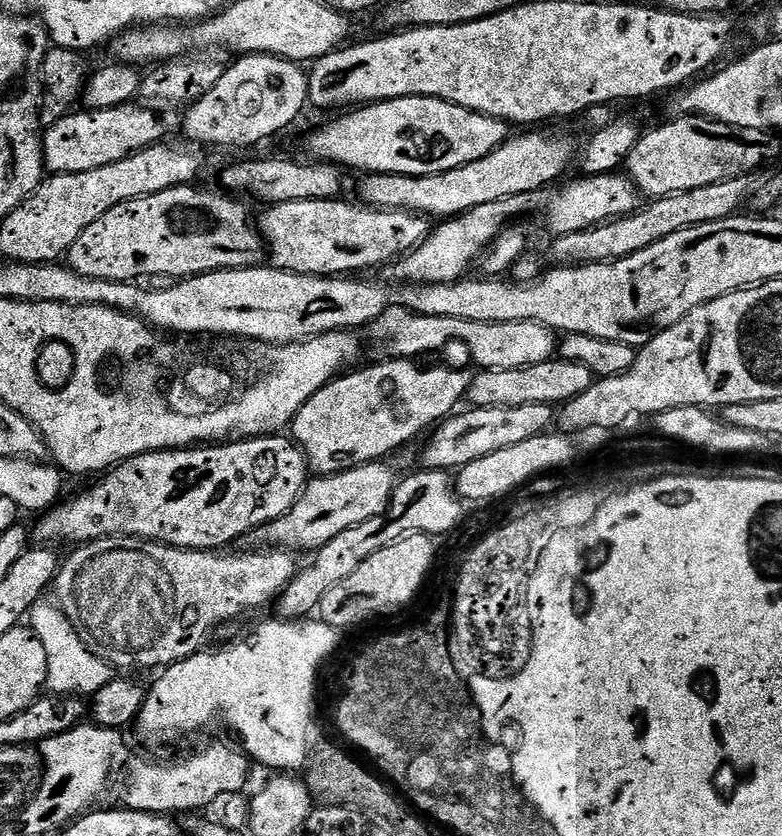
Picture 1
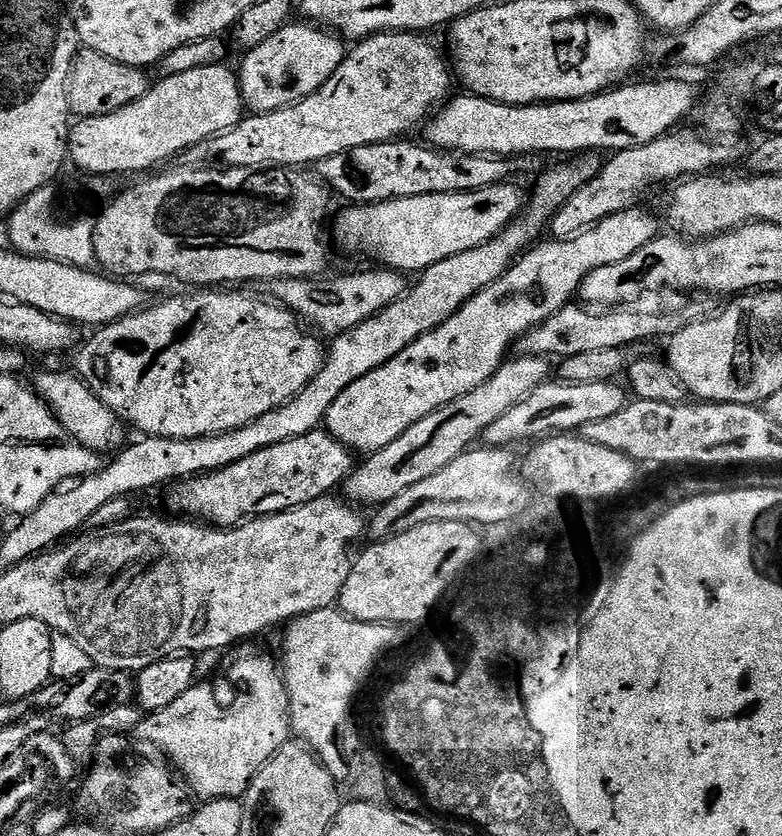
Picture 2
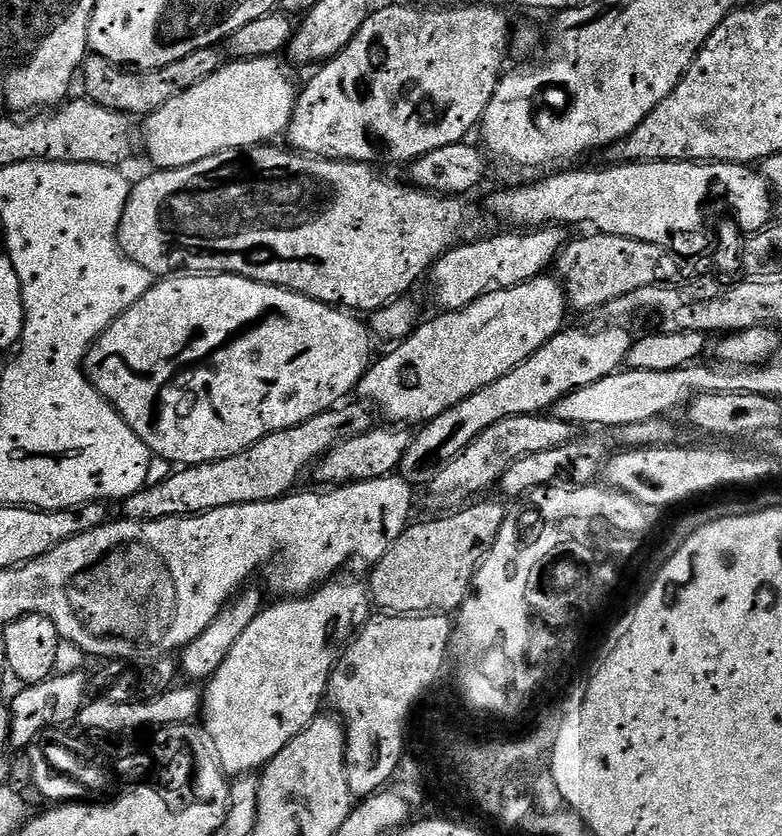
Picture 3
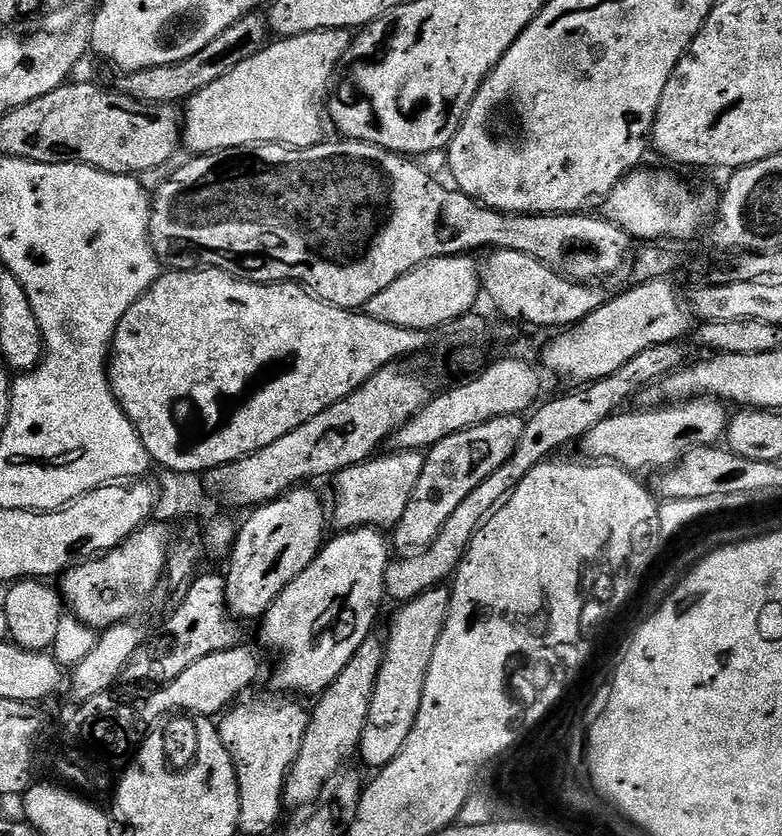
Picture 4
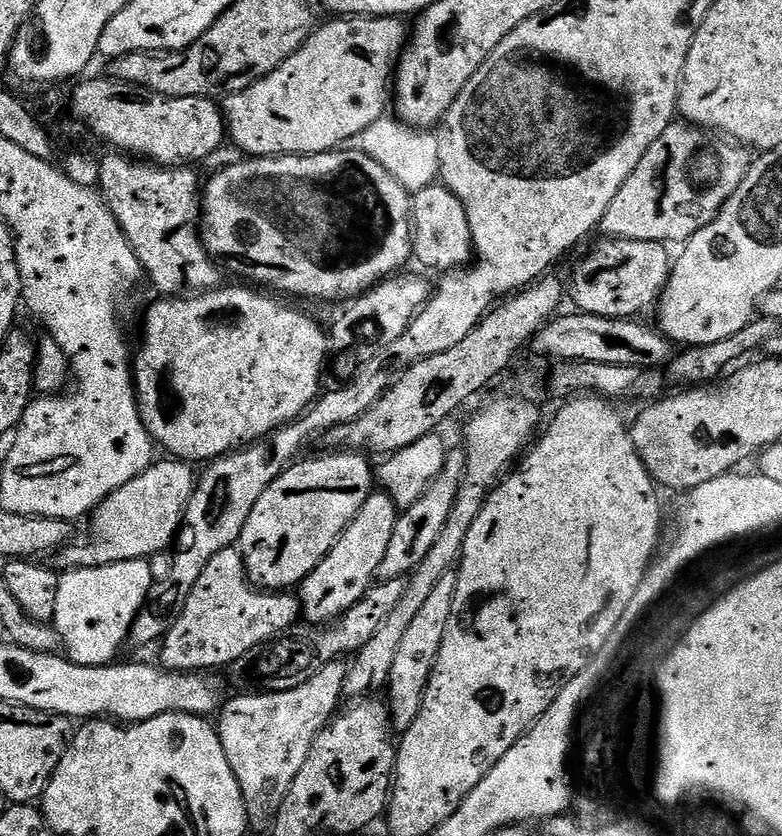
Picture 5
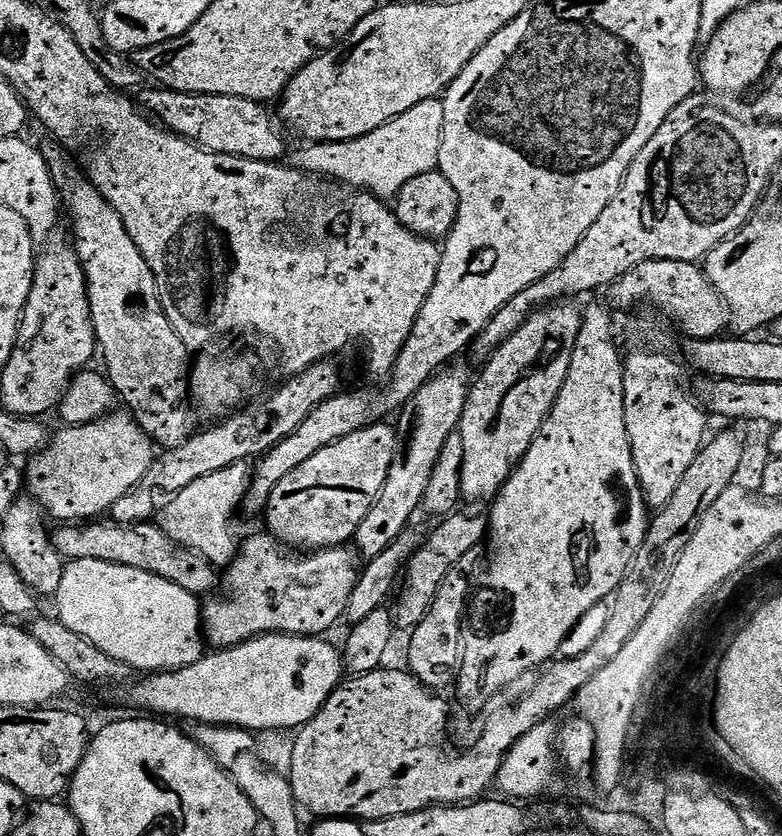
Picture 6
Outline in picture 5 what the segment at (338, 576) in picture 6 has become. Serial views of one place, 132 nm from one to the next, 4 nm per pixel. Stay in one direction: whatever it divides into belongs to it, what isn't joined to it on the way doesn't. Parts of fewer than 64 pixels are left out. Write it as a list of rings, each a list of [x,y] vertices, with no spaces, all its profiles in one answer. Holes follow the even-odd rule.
[[[233,546],[226,550],[218,550],[210,562],[206,562],[206,570],[202,570],[202,578],[194,582],[194,590],[190,590],[190,598],[186,598],[186,606],[182,614],[172,624],[172,629],[164,635],[160,648],[159,663],[169,672],[198,672],[224,668],[227,664],[235,665],[243,660],[250,650],[259,644],[267,644],[289,631],[288,627],[297,619],[301,619],[300,601],[291,591],[269,592],[255,587],[248,578],[244,568],[244,558],[239,547]]]

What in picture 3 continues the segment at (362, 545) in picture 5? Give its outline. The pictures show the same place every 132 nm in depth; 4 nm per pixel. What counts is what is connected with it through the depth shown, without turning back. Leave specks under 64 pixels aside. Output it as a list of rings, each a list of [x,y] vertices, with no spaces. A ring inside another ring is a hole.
[[[348,574],[337,575],[306,596],[284,598],[288,600],[269,608],[267,605],[246,626],[230,654],[226,654],[226,662],[207,681],[202,692],[202,727],[214,740],[217,758],[229,777],[247,776],[263,769],[298,733],[310,726],[314,717],[321,715],[320,703],[325,703],[328,679],[336,663],[357,631],[370,619],[369,585],[356,576],[344,575]]]

